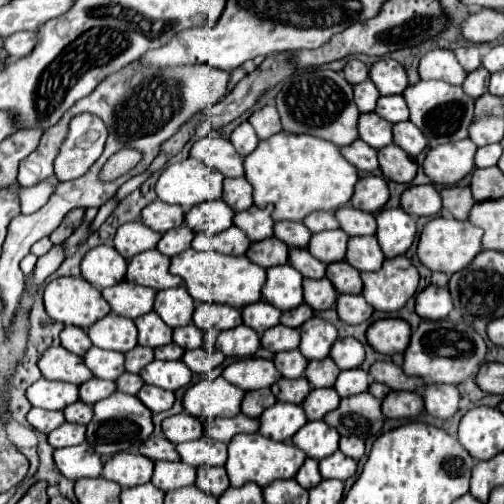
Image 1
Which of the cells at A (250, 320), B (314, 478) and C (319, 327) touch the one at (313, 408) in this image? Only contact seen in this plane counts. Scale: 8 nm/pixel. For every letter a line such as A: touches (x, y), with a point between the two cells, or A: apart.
A: apart
B: apart
C: apart

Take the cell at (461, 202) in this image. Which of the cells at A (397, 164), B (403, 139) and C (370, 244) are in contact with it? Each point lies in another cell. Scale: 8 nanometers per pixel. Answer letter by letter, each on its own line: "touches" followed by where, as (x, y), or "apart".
A: apart
B: apart
C: apart

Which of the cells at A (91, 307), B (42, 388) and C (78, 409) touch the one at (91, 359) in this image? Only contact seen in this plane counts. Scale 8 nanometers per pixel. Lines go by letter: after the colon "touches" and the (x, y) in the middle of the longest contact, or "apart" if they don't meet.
A: apart
B: apart
C: apart

